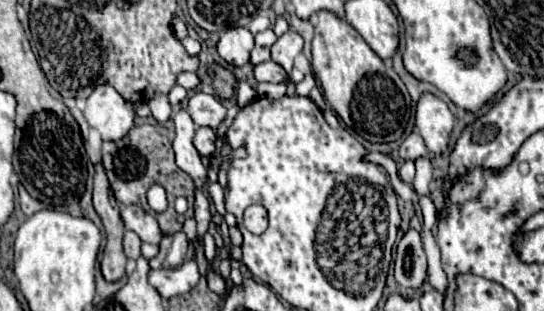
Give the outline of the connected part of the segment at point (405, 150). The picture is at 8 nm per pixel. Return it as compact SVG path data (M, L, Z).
M412 131L410 135L404 137L404 141L400 145L400 157L402 159L410 159L410 161L416 161L422 155L428 155L428 149L424 145L424 139L420 139L420 133Z

